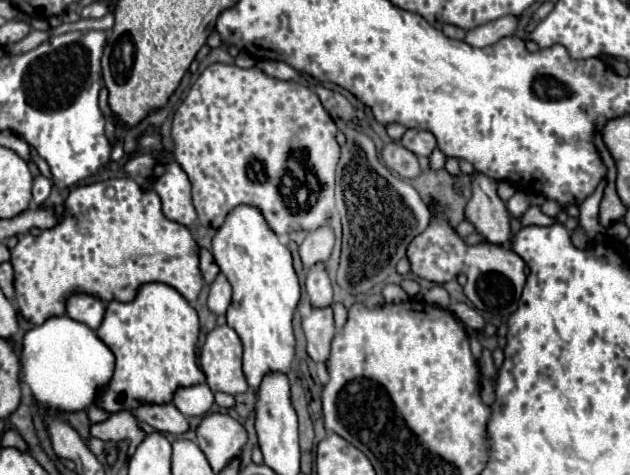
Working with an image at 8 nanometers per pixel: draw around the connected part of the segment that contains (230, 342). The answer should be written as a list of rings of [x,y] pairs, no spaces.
[[[226,324],[216,326],[202,346],[200,366],[212,392],[240,394],[248,390],[242,372],[242,344],[238,334]]]

